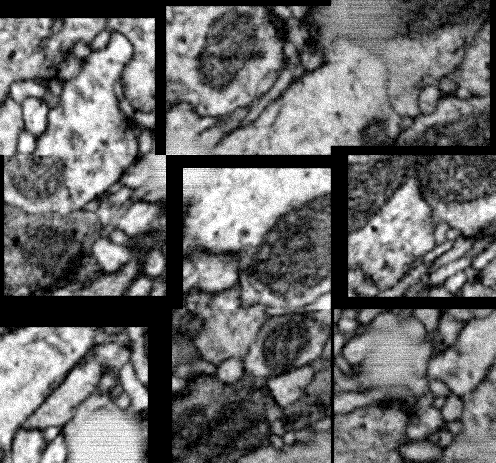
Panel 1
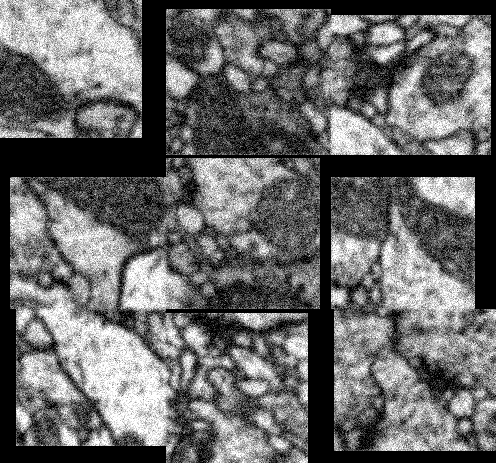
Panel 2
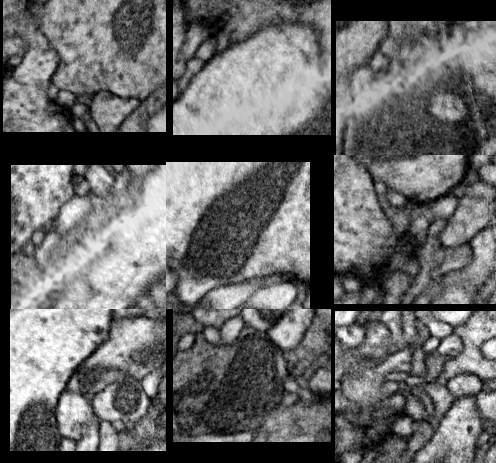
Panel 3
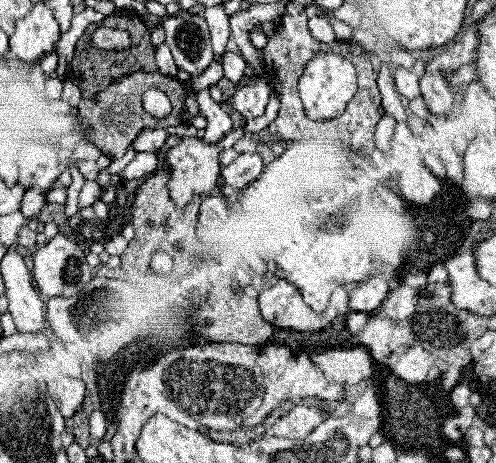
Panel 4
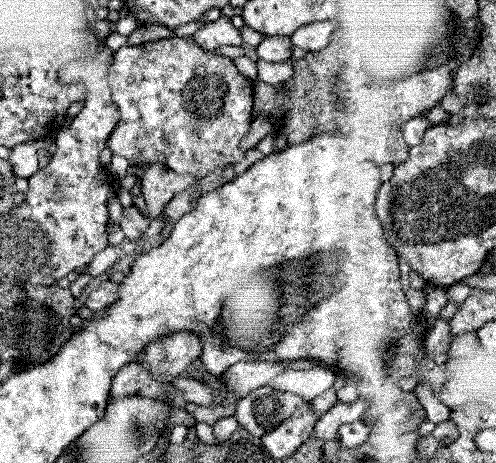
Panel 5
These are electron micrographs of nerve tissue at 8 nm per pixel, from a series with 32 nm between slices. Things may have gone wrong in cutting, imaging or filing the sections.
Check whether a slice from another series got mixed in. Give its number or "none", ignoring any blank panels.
4

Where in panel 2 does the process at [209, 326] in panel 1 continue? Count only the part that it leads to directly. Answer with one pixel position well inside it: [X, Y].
[237, 39]

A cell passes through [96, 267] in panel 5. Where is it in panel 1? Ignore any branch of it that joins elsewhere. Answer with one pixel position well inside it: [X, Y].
[134, 178]

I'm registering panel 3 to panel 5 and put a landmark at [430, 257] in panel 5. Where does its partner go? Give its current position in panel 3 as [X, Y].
[408, 171]

